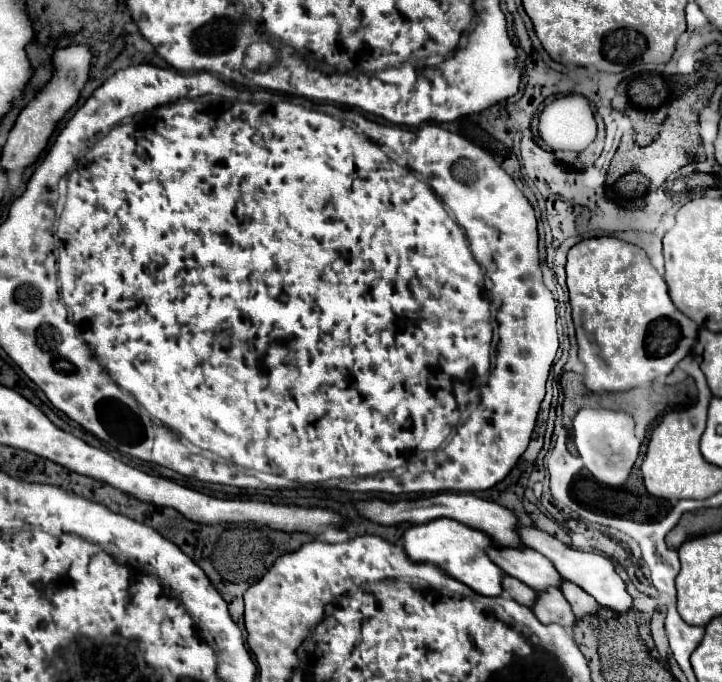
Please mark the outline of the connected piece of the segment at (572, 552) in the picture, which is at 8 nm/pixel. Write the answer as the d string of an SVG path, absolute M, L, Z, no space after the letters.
M518 525L516 527L516 533L518 537L522 539L522 543L526 547L532 547L536 549L538 553L542 553L544 557L548 557L556 571L568 579L568 581L576 581L576 585L580 585L582 589L586 589L586 593L590 593L600 605L612 609L612 611L630 611L632 607L632 599L630 595L626 593L626 587L624 587L624 581L618 577L618 573L614 571L614 565L608 557L604 555L598 555L598 553L584 553L584 551L578 551L578 549L572 549L564 543L560 543L556 537L536 529L536 527L522 527Z

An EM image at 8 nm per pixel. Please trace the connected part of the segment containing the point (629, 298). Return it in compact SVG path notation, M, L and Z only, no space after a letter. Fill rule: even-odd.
M616 237L584 239L568 251L566 275L578 339L578 357L586 365L584 383L590 391L628 391L646 385L660 375L668 375L680 359L690 355L698 335L698 325L674 307L664 277L652 267L644 249Z

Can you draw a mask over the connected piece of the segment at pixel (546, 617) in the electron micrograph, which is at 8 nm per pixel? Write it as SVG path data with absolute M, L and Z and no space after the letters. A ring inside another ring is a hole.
M546 589L546 591L536 591L536 601L530 607L532 613L538 617L542 623L558 623L562 627L572 627L576 617L570 609L570 605L564 601L562 593L558 589Z

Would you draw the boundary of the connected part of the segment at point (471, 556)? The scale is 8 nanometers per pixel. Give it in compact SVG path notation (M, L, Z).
M434 519L430 523L424 525L412 525L404 531L402 535L402 547L408 555L410 561L414 563L434 563L438 565L448 577L462 581L464 585L468 585L472 591L486 595L486 597L494 597L502 593L502 569L498 569L486 555L484 549L494 545L484 533L470 529L454 519Z

